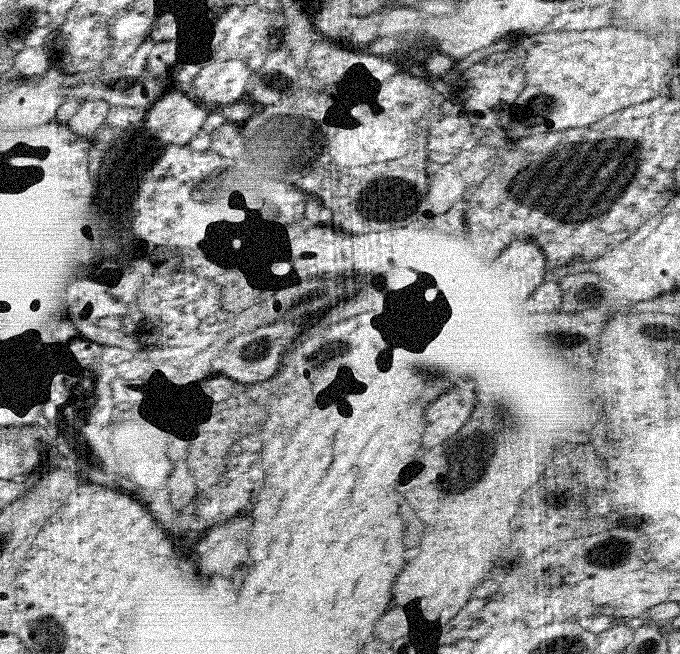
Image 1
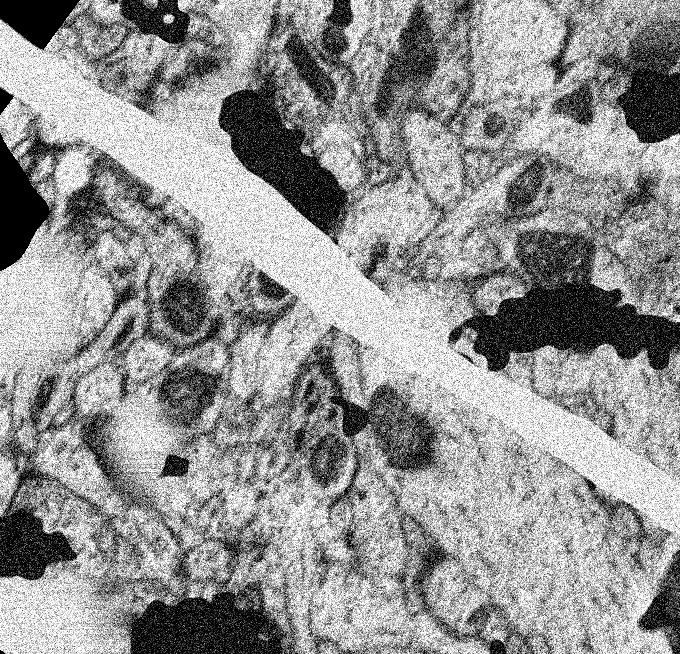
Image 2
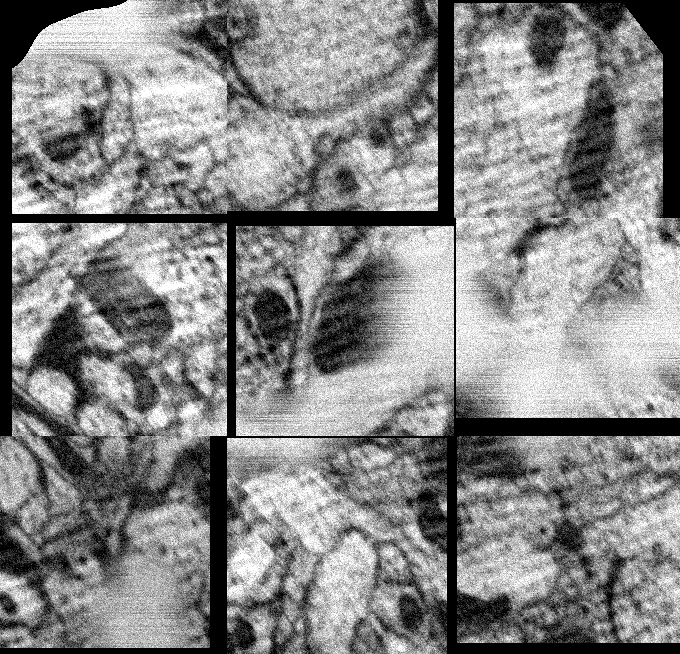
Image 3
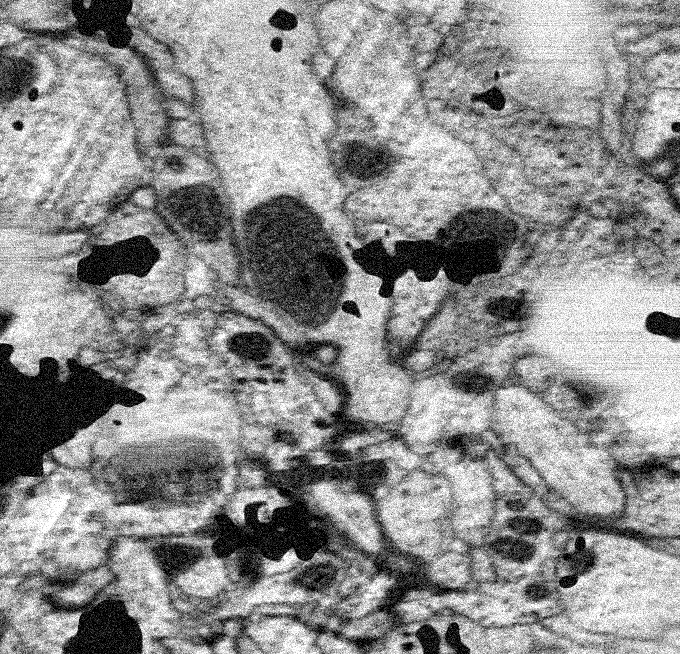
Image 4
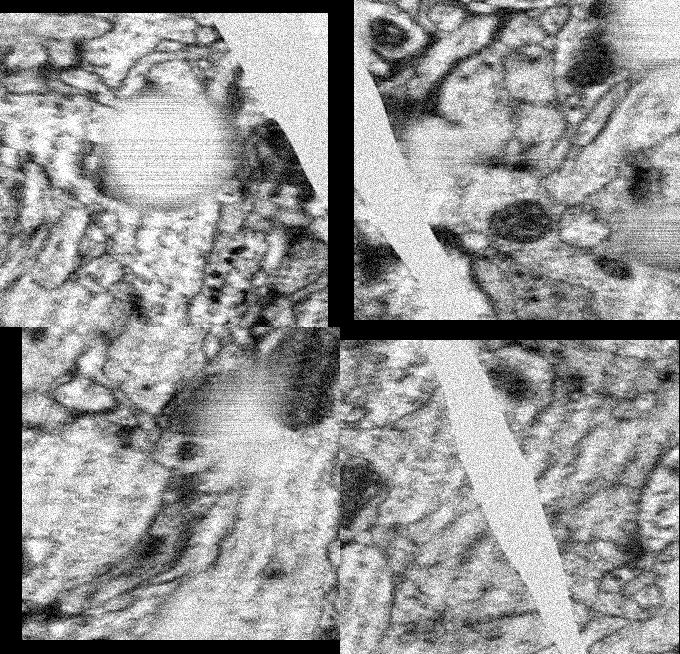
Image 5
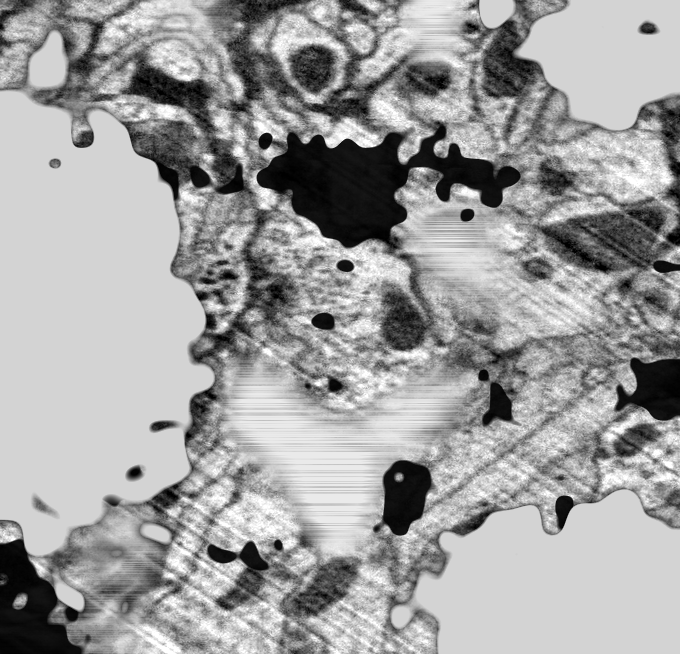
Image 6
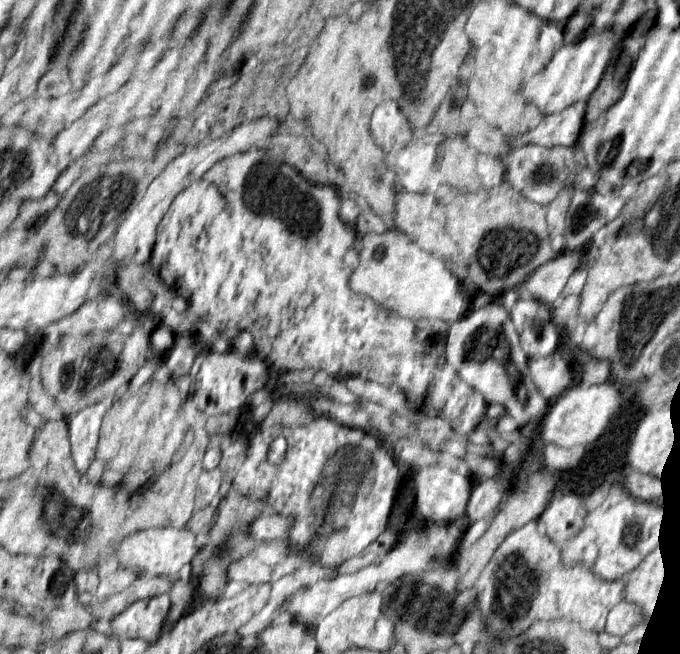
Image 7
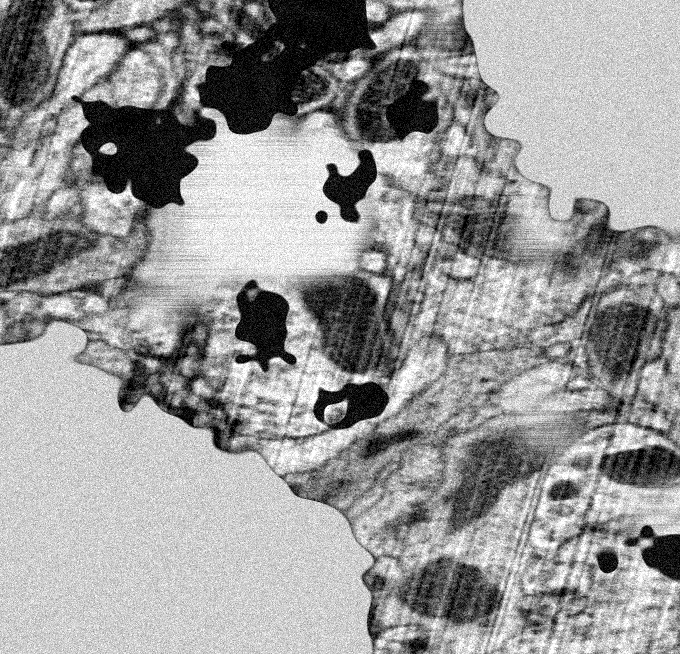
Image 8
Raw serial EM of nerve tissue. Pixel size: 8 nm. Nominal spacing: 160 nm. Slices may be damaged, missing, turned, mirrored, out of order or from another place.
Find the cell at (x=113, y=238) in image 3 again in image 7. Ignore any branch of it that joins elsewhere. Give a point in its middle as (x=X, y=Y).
(x=163, y=551)

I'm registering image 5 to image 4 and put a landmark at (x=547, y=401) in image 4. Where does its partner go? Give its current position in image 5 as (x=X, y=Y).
(x=601, y=204)

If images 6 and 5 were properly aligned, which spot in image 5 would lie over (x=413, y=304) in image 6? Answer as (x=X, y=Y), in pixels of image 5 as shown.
(x=475, y=292)

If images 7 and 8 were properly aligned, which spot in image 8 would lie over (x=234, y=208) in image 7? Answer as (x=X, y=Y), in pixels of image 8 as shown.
(x=328, y=376)

